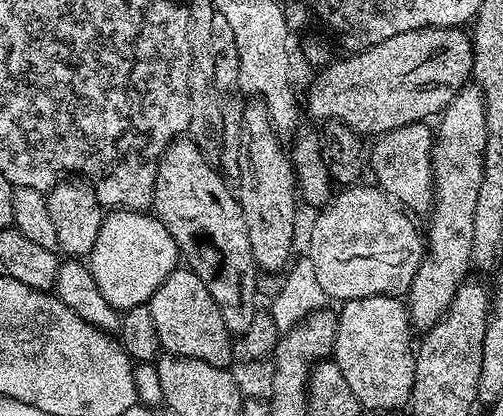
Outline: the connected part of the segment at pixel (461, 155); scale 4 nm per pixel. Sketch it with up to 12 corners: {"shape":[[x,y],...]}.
{"shape":[[478,85],[438,116],[425,254],[406,292],[426,333],[472,266],[487,129]]}

